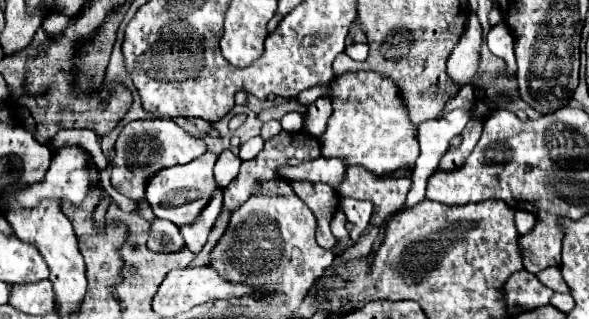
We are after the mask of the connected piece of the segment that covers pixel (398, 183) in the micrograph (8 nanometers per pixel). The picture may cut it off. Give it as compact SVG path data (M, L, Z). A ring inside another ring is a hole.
M350 166L350 172L346 172L346 180L338 188L338 194L356 200L370 200L374 204L370 224L382 226L388 216L404 208L410 188L412 180L408 176L384 178L370 174L364 166Z

